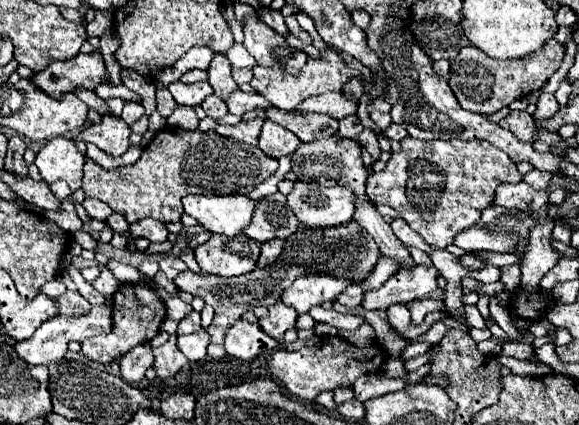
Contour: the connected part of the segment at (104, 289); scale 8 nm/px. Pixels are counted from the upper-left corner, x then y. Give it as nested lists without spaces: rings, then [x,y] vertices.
[[[104,266],[102,272],[100,272],[100,276],[92,282],[92,286],[94,286],[100,294],[108,296],[108,294],[114,294],[114,292],[116,292],[116,288],[120,286],[120,282],[118,282],[116,276],[114,276],[112,272],[108,272],[108,268]]]

